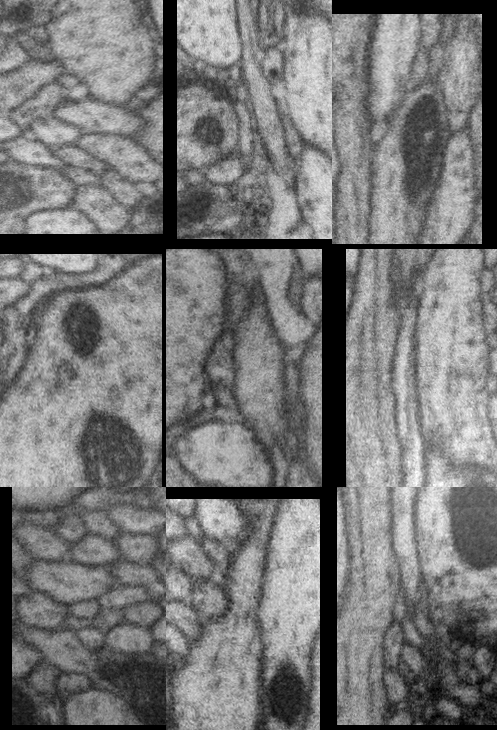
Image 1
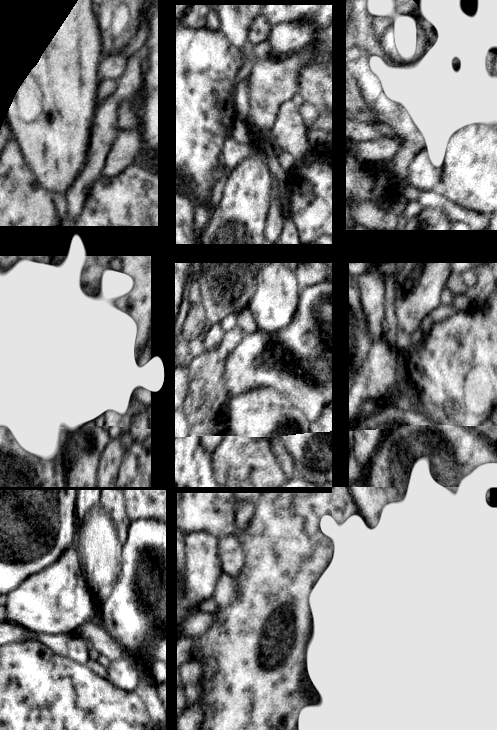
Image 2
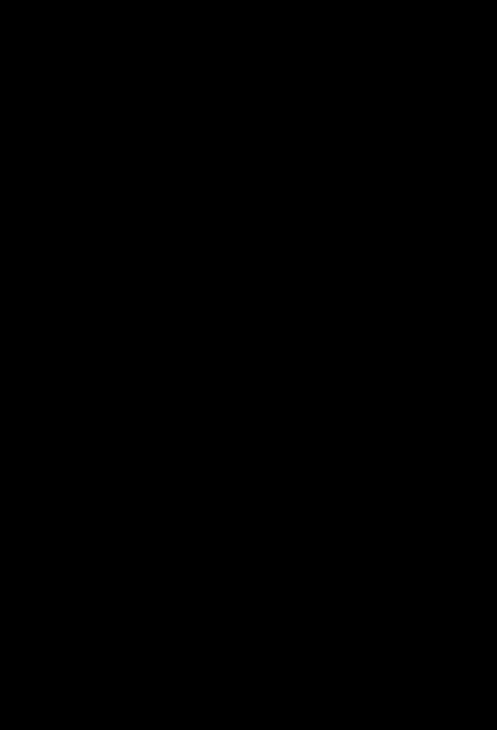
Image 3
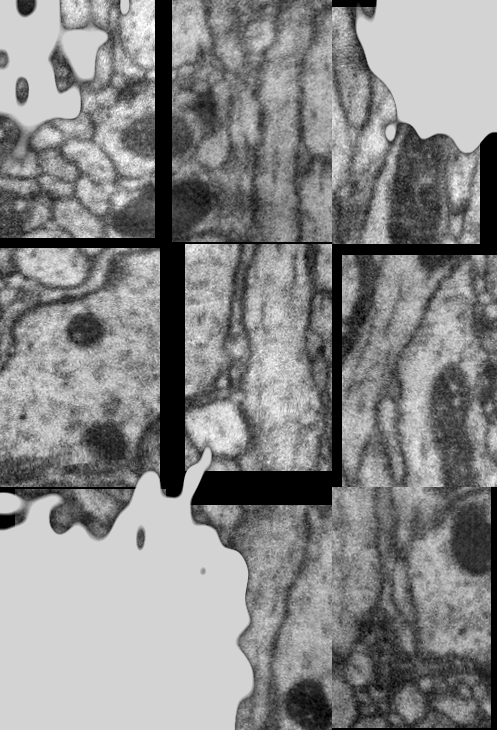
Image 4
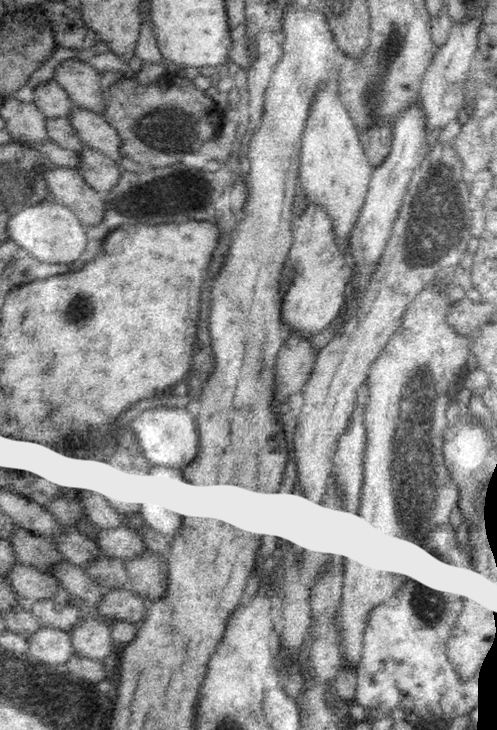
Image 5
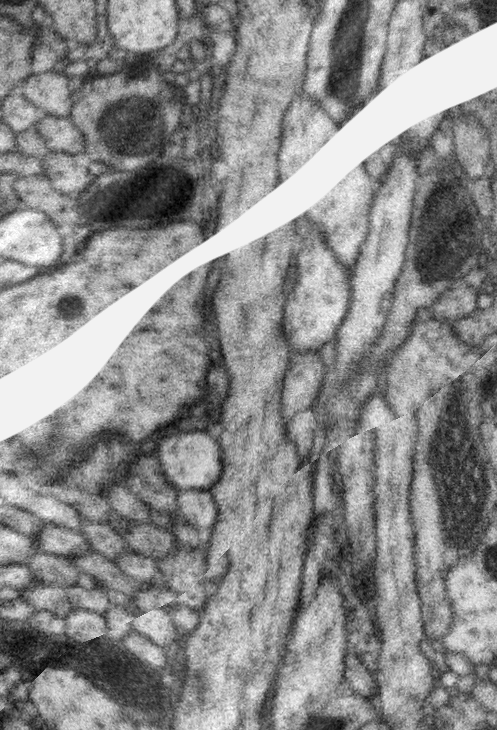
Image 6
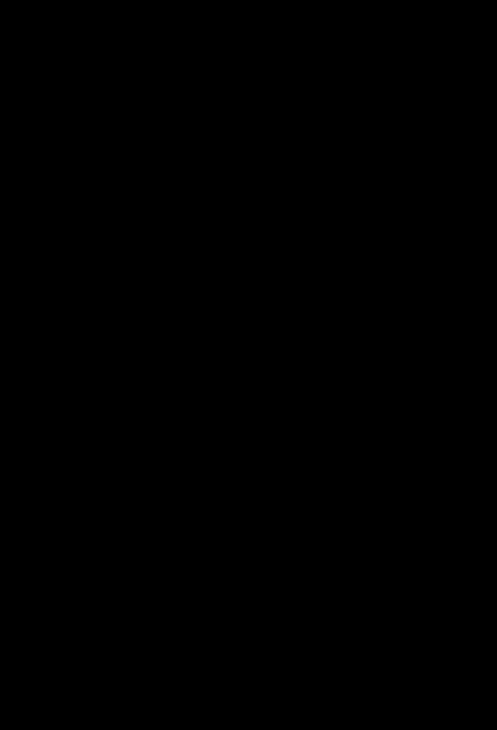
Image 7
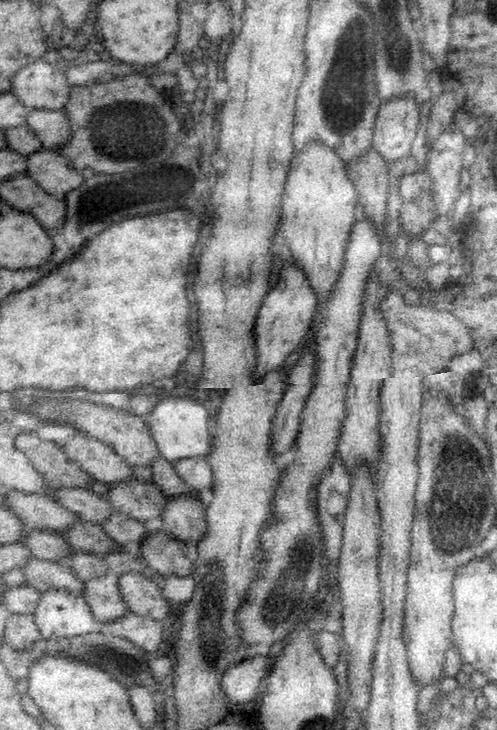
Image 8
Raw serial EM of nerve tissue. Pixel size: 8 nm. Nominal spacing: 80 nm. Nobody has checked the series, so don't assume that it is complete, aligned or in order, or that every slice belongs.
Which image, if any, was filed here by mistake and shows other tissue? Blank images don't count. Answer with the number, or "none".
2

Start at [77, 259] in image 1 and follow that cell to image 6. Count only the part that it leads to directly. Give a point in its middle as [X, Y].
[26, 236]

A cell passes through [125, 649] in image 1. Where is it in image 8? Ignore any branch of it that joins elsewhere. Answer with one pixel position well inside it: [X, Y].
[102, 594]

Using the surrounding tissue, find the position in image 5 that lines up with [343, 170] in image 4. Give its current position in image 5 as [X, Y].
[361, 191]

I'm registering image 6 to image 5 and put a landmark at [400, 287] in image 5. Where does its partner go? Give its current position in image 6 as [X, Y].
[414, 298]

